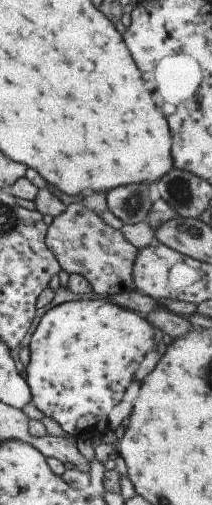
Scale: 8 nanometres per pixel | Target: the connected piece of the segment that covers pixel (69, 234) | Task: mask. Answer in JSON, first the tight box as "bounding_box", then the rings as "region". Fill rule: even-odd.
{"bounding_box":[45,203,137,297],"region":[[[72,203],[52,219],[47,226],[45,245],[62,270],[69,275],[84,277],[100,297],[136,290],[131,270],[137,249],[124,239],[119,230],[109,227],[94,211],[86,209],[84,203]]]}

